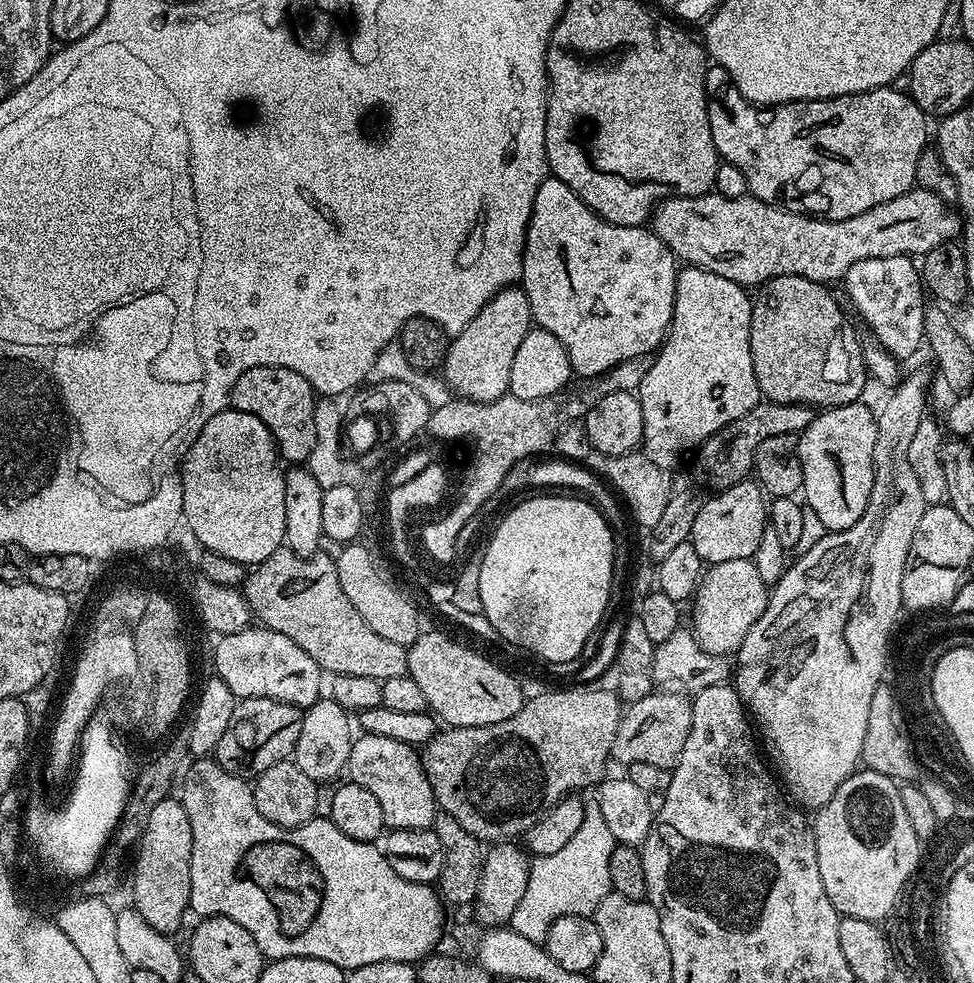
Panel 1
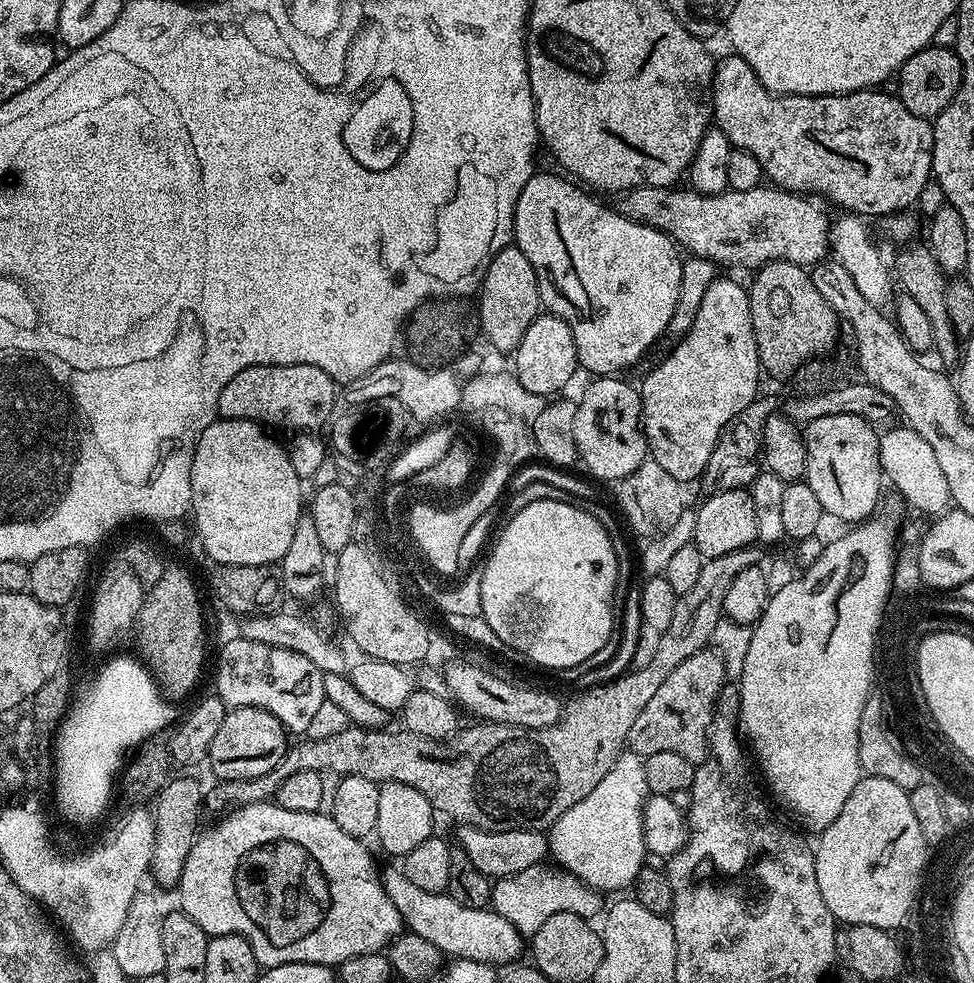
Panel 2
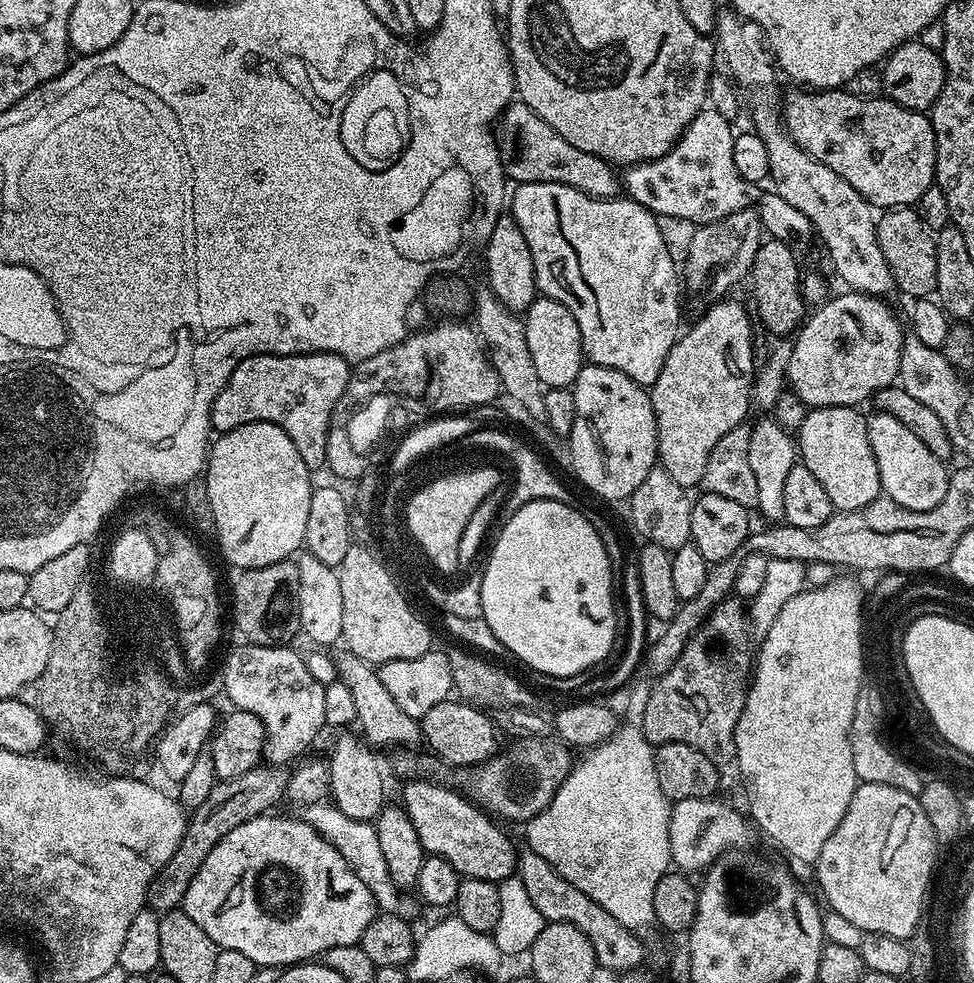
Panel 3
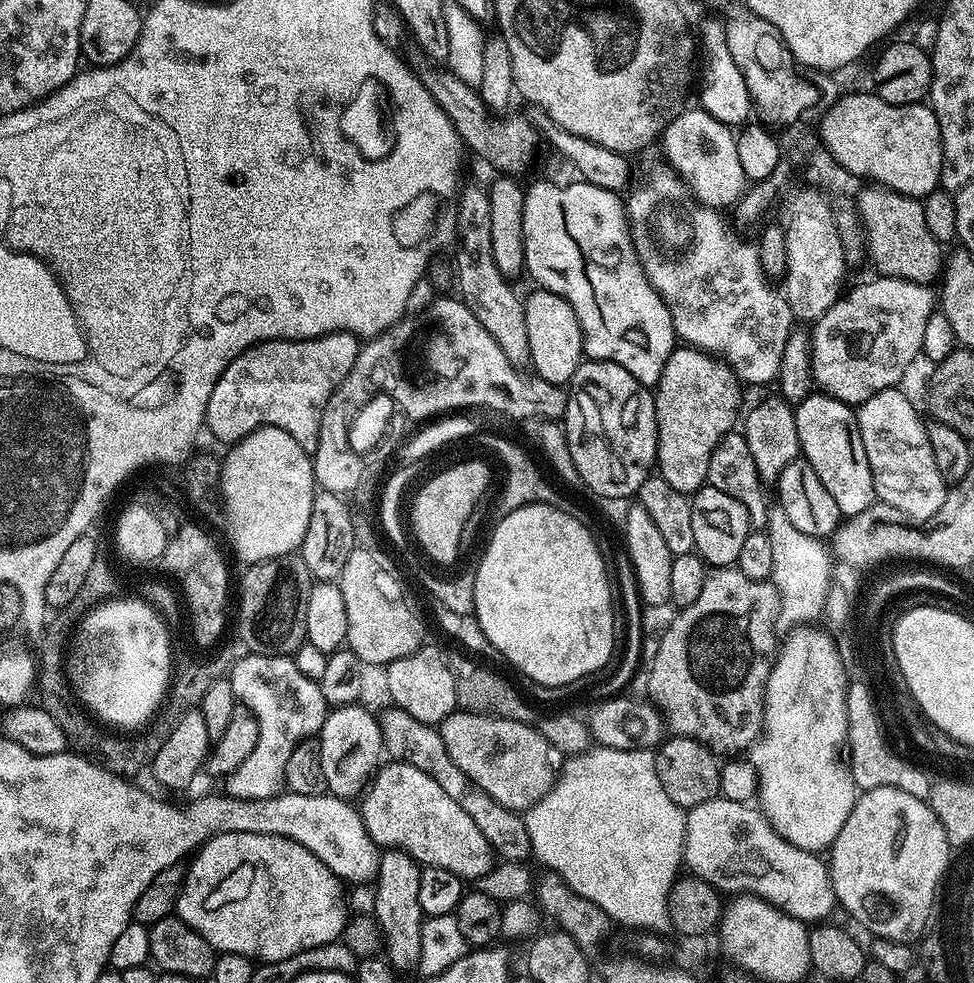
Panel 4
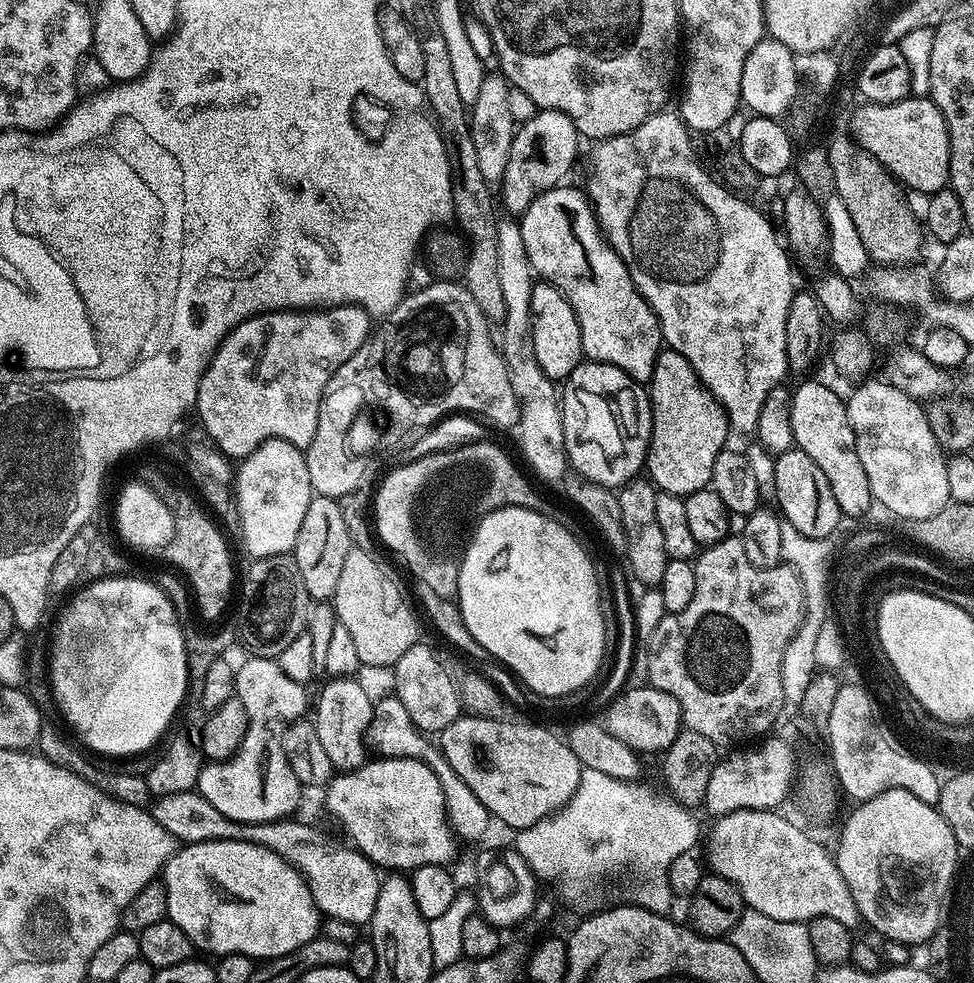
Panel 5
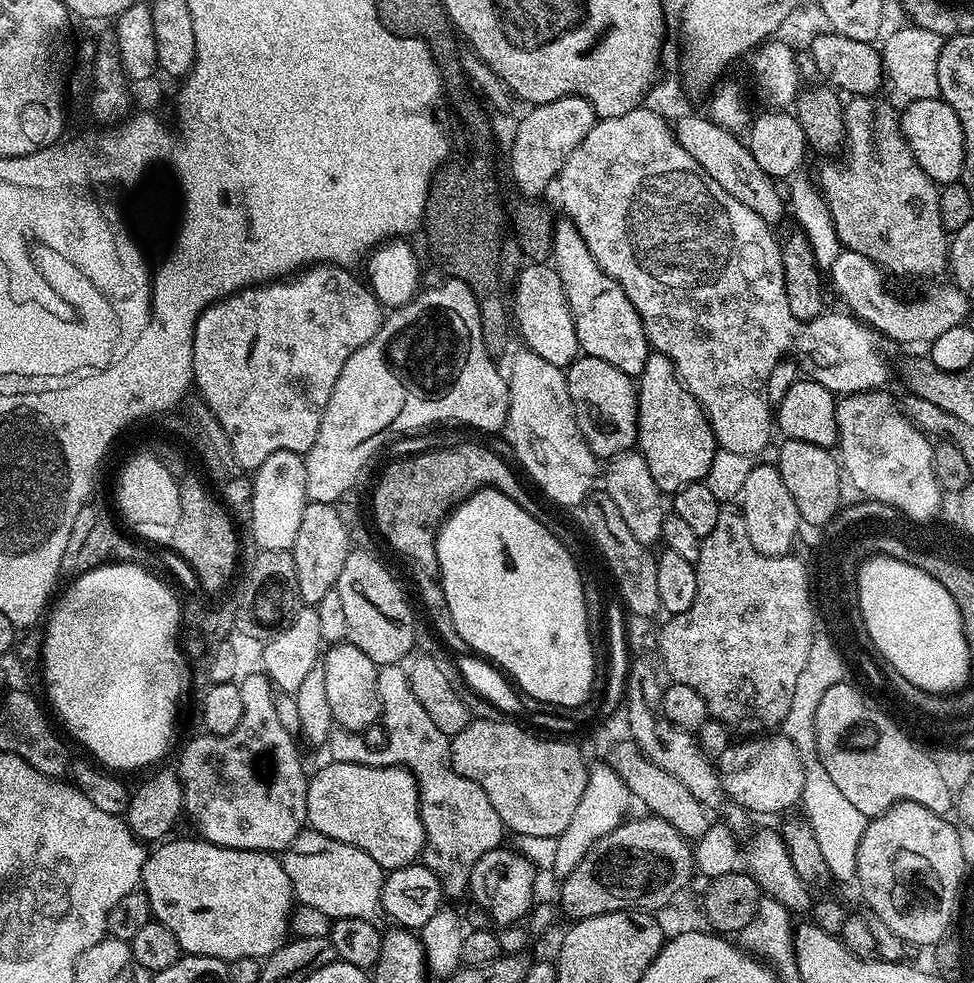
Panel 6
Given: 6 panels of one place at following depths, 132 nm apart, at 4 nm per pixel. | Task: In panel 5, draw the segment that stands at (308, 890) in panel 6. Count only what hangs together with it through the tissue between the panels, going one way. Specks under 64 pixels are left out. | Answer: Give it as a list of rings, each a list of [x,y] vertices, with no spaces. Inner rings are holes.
[[[196,790],[182,791],[178,794],[159,797],[150,808],[151,814],[164,830],[172,835],[175,841],[182,844],[201,844],[204,841],[228,840],[244,841],[254,845],[262,845],[263,848],[278,854],[286,863],[294,866],[304,878],[315,904],[325,917],[334,917],[352,923],[357,926],[367,925],[373,916],[374,907],[378,902],[378,890],[380,889],[381,875],[379,869],[368,860],[359,849],[352,846],[348,848],[338,841],[318,830],[316,827],[304,822],[296,821],[296,818],[272,820],[270,823],[236,823],[232,819],[220,814]]]

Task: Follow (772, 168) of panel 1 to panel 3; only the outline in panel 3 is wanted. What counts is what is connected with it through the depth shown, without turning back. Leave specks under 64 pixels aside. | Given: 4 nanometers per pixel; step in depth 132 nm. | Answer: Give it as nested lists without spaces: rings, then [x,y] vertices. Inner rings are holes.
[[[849,90],[796,91],[800,92],[792,92],[785,100],[784,97],[782,100],[782,119],[788,128],[788,133],[794,138],[794,142],[798,142],[798,146],[802,146],[802,150],[806,150],[806,154],[810,154],[818,162],[830,166],[830,170],[834,170],[834,174],[846,178],[846,182],[850,182],[850,186],[854,186],[854,190],[858,190],[858,194],[862,194],[864,200],[867,204],[872,205],[873,209],[891,210],[915,205],[922,198],[923,192],[934,184],[936,179],[936,139],[934,138],[931,119],[924,112],[915,112],[914,109],[903,108],[889,98],[867,100],[864,96],[855,96],[854,93],[848,92]]]

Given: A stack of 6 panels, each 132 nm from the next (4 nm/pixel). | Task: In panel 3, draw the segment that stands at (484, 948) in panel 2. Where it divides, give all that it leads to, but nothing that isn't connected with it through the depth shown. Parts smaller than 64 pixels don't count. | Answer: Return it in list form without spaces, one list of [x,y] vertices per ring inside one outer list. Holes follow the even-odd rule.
[[[331,802],[311,804],[305,807],[302,819],[310,826],[314,826],[314,830],[318,830],[318,834],[322,838],[326,838],[330,842],[330,846],[334,846],[334,850],[338,850],[338,854],[342,854],[342,858],[346,858],[346,862],[354,870],[354,874],[358,874],[358,878],[362,878],[362,882],[366,882],[366,890],[370,890],[370,894],[376,899],[376,907],[381,913],[400,916],[406,921],[413,919],[412,915],[416,912],[417,901],[411,895],[398,890],[397,886],[393,884],[390,869],[386,866],[386,858],[382,855],[381,848],[378,847],[375,823],[350,818],[349,815],[342,814],[342,810],[338,810]]]

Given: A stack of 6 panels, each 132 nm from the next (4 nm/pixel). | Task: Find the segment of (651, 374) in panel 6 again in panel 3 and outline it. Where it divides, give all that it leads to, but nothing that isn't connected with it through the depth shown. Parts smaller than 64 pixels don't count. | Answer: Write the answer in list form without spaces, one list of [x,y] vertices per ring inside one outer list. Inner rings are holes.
[[[720,298],[720,301],[717,302],[716,305],[713,306],[713,308],[708,308],[704,312],[704,317],[701,318],[700,321],[697,322],[696,325],[693,326],[692,329],[685,331],[683,335],[677,339],[676,344],[674,347],[670,350],[670,354],[666,354],[666,362],[662,366],[662,374],[658,374],[658,378],[655,380],[655,382],[650,385],[650,395],[652,398],[652,409],[654,410],[654,414],[656,415],[656,455],[658,457],[658,464],[659,467],[662,467],[666,470],[666,474],[670,474],[670,478],[674,478],[674,482],[678,482],[678,486],[682,486],[683,488],[687,488],[689,490],[695,489],[697,485],[701,483],[701,480],[703,478],[703,474],[706,473],[706,462],[707,458],[710,456],[710,452],[712,449],[714,449],[714,446],[718,445],[718,442],[721,441],[722,436],[724,434],[727,434],[730,432],[730,430],[734,429],[735,427],[738,427],[740,424],[745,423],[749,419],[748,414],[750,415],[750,402],[751,402],[751,390],[752,390],[752,383],[753,383],[753,377],[756,375],[757,369],[758,369],[758,360],[754,357],[752,357],[752,320],[753,317],[750,315],[748,317],[748,312],[746,309],[743,308],[742,305],[739,304],[736,300],[728,300],[732,298]]]

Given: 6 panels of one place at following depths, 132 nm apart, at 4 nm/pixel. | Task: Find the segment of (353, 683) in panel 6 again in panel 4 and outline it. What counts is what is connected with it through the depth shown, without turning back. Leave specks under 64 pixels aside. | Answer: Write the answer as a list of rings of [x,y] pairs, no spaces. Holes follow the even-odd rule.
[[[359,703],[333,707],[318,733],[322,770],[326,773],[328,792],[347,801],[359,797],[367,789],[381,767],[380,756],[385,755],[379,719],[360,707]]]

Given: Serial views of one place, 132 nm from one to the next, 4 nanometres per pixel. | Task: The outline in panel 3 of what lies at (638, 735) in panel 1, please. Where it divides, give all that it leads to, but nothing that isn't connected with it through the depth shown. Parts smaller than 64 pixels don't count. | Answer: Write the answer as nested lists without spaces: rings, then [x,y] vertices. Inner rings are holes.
[[[736,598],[723,600],[721,604],[716,605],[712,609],[712,613],[704,620],[703,625],[697,630],[692,637],[689,638],[688,644],[682,650],[682,654],[674,662],[674,666],[670,666],[670,670],[666,670],[659,677],[658,682],[655,681],[651,685],[649,701],[646,703],[645,710],[645,726],[644,739],[653,746],[669,744],[670,742],[686,742],[686,746],[694,746],[694,750],[702,750],[702,754],[706,754],[706,758],[710,758],[710,762],[714,762],[717,766],[731,765],[736,759],[736,747],[734,746],[734,730],[738,726],[739,719],[742,718],[742,712],[746,706],[746,698],[748,697],[748,685],[751,681],[754,671],[754,648],[748,645],[750,641],[750,624],[746,619],[746,608],[740,604],[741,601]]]

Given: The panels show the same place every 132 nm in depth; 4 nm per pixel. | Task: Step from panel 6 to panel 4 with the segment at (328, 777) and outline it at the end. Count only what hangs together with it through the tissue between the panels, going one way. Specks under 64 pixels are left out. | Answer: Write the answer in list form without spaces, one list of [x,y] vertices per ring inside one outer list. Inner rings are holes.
[[[385,763],[372,777],[358,807],[370,838],[381,849],[410,854],[421,866],[442,866],[466,882],[476,881],[494,867],[494,849],[474,826],[474,818],[453,802],[430,774],[422,774],[414,766]]]

